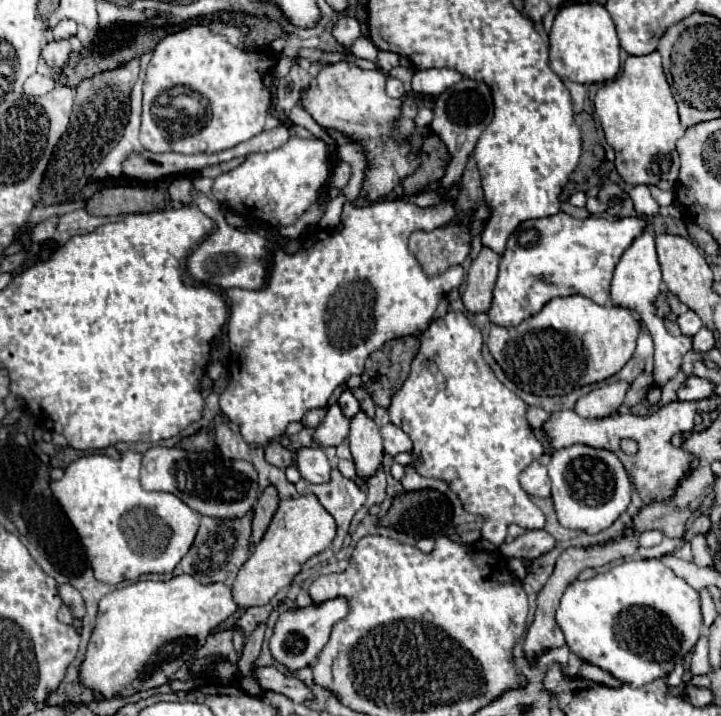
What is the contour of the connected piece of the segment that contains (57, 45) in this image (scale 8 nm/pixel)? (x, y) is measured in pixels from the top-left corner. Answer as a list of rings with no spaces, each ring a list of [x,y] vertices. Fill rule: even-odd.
[[[50,40],[42,48],[42,58],[50,66],[64,66],[70,58],[70,42],[68,40]]]

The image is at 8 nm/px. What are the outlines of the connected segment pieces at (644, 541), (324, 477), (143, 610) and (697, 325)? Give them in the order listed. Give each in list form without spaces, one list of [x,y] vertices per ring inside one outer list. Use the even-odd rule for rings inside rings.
[[[644,530],[644,532],[640,534],[638,542],[640,542],[640,546],[644,546],[644,548],[650,548],[650,546],[656,546],[656,544],[660,544],[662,536],[664,536],[664,534],[662,534],[660,530]]]
[[[300,446],[296,450],[296,462],[302,478],[312,484],[324,484],[332,476],[332,466],[320,448]]]
[[[176,576],[168,582],[152,582],[138,580],[130,586],[112,590],[98,604],[98,618],[94,632],[90,636],[78,680],[84,688],[92,690],[94,696],[102,696],[104,700],[134,696],[144,690],[152,690],[168,684],[174,674],[186,664],[192,662],[198,648],[204,646],[206,636],[218,624],[222,624],[230,614],[238,610],[238,604],[232,598],[232,590],[224,584],[208,584],[202,586],[192,576]]]
[[[688,310],[684,316],[678,318],[678,324],[680,324],[680,330],[682,334],[688,334],[688,336],[694,336],[700,328],[702,328],[702,320],[698,318],[696,312]]]

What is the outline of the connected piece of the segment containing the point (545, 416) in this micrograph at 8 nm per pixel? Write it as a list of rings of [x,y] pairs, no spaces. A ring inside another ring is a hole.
[[[534,406],[528,410],[528,422],[532,424],[532,428],[540,430],[548,420],[550,420],[550,414],[548,414],[546,410],[542,410],[542,408],[534,408]]]

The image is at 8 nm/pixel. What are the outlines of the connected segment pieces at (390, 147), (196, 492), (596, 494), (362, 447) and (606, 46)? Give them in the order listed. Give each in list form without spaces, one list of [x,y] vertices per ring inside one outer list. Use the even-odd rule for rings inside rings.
[[[340,60],[324,66],[326,84],[318,76],[300,92],[298,104],[324,128],[334,128],[350,136],[354,142],[364,142],[364,150],[370,158],[370,170],[366,174],[364,190],[368,200],[378,200],[390,194],[404,176],[418,168],[416,154],[408,142],[394,142],[388,138],[388,130],[400,116],[402,100],[394,100],[386,94],[386,78],[378,70],[362,70],[352,62]]]
[[[150,448],[142,458],[140,484],[144,490],[176,494],[194,512],[218,520],[246,516],[258,502],[258,472],[246,460],[230,460],[214,452],[188,452],[182,448]]]
[[[582,444],[556,450],[552,454],[552,462],[548,464],[548,474],[552,480],[552,500],[556,516],[564,528],[598,534],[610,528],[630,504],[630,478],[618,456],[610,450],[590,448]]]
[[[364,412],[354,416],[350,420],[348,440],[350,440],[350,452],[354,458],[358,476],[362,480],[374,476],[380,470],[382,456],[384,456],[382,436],[380,436],[374,420],[366,418]]]
[[[570,4],[556,14],[550,32],[550,66],[560,78],[580,84],[600,84],[614,80],[620,73],[620,64],[620,42],[604,6]]]

